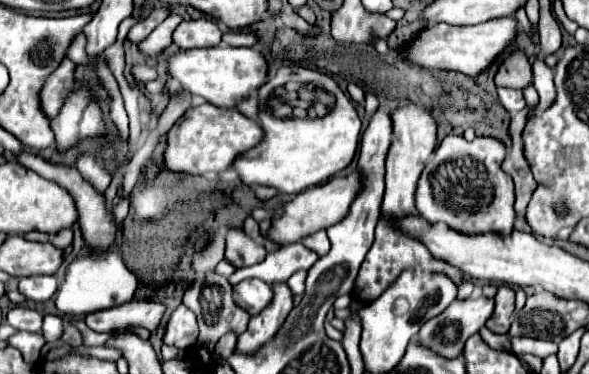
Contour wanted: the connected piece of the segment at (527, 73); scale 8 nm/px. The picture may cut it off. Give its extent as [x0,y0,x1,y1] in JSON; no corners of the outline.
[495,53,533,89]

